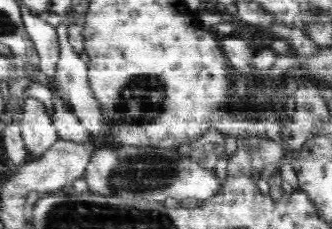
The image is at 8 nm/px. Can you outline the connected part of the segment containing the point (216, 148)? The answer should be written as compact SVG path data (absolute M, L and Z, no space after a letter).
M211 129L203 134L199 141L183 144L175 148L179 156L187 156L191 161L199 164L205 171L215 171L217 160L227 156L225 150L225 137L217 129Z

